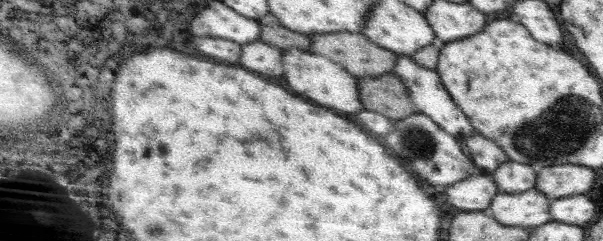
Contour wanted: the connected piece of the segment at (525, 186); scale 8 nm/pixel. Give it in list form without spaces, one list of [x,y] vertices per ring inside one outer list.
[[[507,160],[499,164],[489,178],[495,182],[497,192],[501,194],[519,194],[519,192],[529,192],[535,188],[535,170],[527,164],[519,164],[513,160]]]

